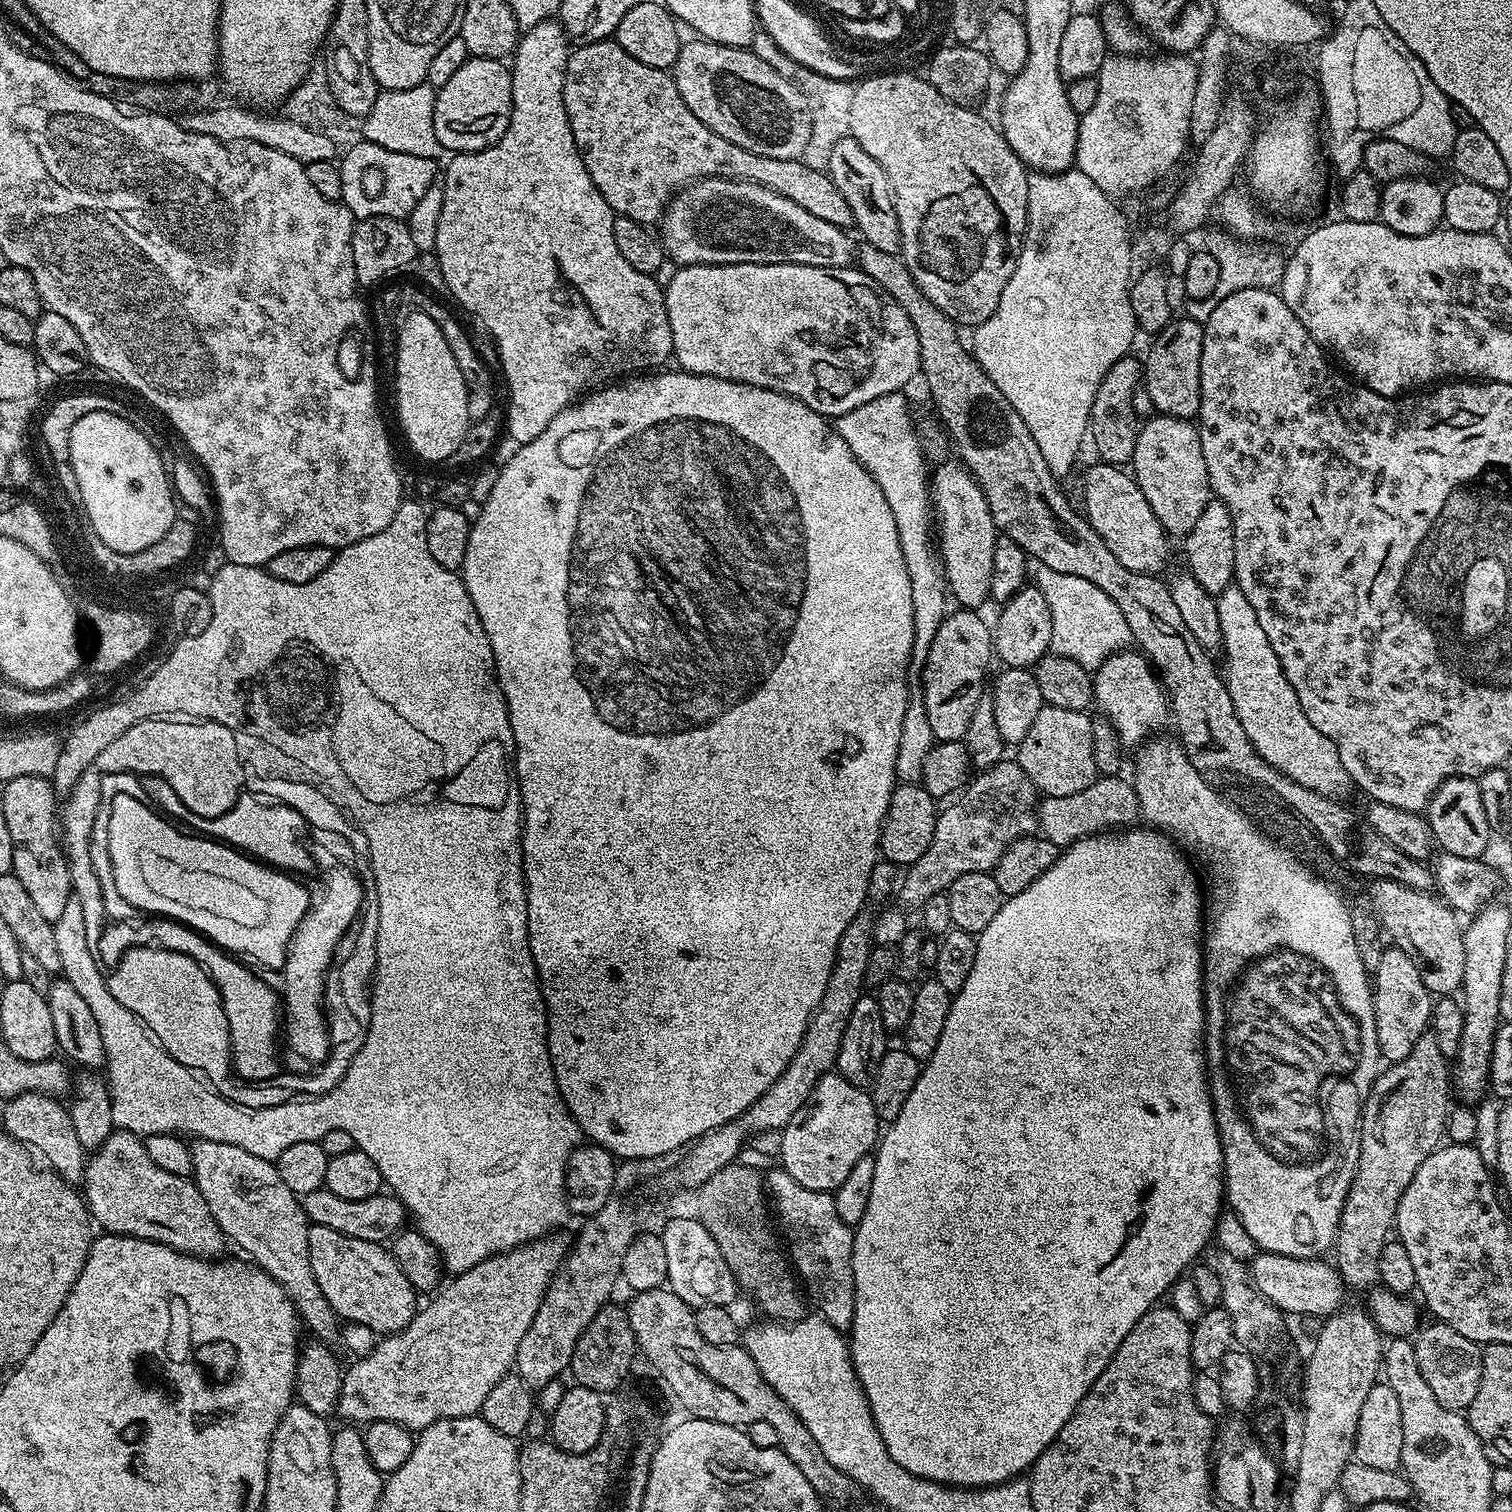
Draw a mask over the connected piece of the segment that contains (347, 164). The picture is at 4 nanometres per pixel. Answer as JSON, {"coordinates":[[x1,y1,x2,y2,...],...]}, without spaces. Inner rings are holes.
{"coordinates":[[365,140,358,142,348,148,351,149,338,166,342,178,341,203,347,206,355,219,374,216,407,219,426,190,435,183,438,174,437,161,388,151]]}

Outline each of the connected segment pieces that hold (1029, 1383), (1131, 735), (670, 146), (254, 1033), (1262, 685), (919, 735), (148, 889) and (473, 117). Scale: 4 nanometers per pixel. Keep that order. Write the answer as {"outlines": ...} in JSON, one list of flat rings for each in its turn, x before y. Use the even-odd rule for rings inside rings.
{"outlines":[[[1129,826,1129,827,1125,827,1125,828,1124,828,1124,829,1123,829,1123,830,1107,830,1107,831,1103,831,1103,832,1097,832,1097,834,1095,834,1095,835,1089,835,1089,836,1086,836,1086,837,1082,837,1082,838,1081,838,1081,839,1080,839,1080,840,1076,840,1076,841,1075,841,1075,842,1074,842,1074,843,1072,843,1072,844,1071,844,1071,845,1069,845,1069,846,1068,846,1068,847,1065,847,1065,848,1064,848,1064,849,1063,849,1063,851,1061,851,1061,852,1060,852,1060,853,1059,853,1059,855,1057,855,1057,858,1056,858,1056,860,1055,860,1055,861,1054,861,1054,862,1053,862,1053,864,1052,864,1052,865,1051,865,1051,866,1050,866,1050,870,1046,870,1046,871,1045,871,1045,872,1044,872,1044,873,1043,873,1043,874,1042,874,1042,875,1041,875,1041,876,1039,876,1039,877,1038,877,1038,878,1034,878,1034,882,1030,882,1030,886,1026,886,1026,890,1022,890,1022,891,1021,891,1021,892,1019,892,1019,894,1017,894,1017,895,1016,895,1016,896,1010,896,1010,897,1007,897,1007,899,1005,899,1005,900,1004,900,1004,901,1003,901,1003,903,1001,903,1001,905,1000,905,1000,909,999,909,999,910,998,910,998,914,994,914,994,919,992,919,992,921,991,921,991,922,990,922,990,926,986,926,986,930,982,930,982,931,981,931,981,932,980,932,980,933,979,933,979,934,978,934,978,935,977,935,977,936,976,936,976,957,975,957,975,958,974,958,974,970,970,970,970,978,966,978,966,982,965,982,965,983,964,983,964,985,963,985,963,986,962,986,962,990,961,990,961,991,960,991,960,992,958,992,958,993,955,993,955,995,953,995,953,998,952,998,952,1005,951,1005,951,1006,950,1006,950,1014,949,1014,949,1015,948,1015,948,1017,947,1017,947,1018,946,1018,946,1026,942,1026,942,1038,938,1038,938,1046,934,1046,934,1054,930,1054,930,1058,929,1058,929,1059,928,1059,928,1060,925,1060,925,1061,923,1061,923,1064,922,1064,922,1067,921,1067,921,1069,920,1069,920,1077,919,1077,919,1078,918,1078,918,1082,914,1082,914,1090,910,1090,910,1098,906,1098,906,1102,905,1102,905,1104,904,1104,904,1105,902,1105,902,1111,900,1111,900,1112,899,1112,899,1114,898,1114,898,1118,894,1118,894,1119,893,1119,893,1120,892,1120,892,1121,890,1121,890,1123,889,1123,889,1124,888,1124,888,1125,887,1125,887,1127,885,1127,885,1128,884,1128,884,1129,883,1129,883,1132,882,1132,882,1135,881,1135,881,1136,880,1136,880,1137,879,1137,879,1140,878,1140,878,1143,877,1143,877,1145,876,1145,876,1147,875,1147,875,1149,874,1149,874,1155,875,1155,875,1158,876,1158,876,1161,875,1161,875,1162,874,1162,874,1186,870,1186,870,1202,866,1202,866,1214,862,1214,862,1218,861,1218,861,1219,860,1219,860,1222,859,1222,859,1224,857,1224,857,1225,855,1225,855,1228,854,1228,854,1235,853,1235,853,1238,852,1238,852,1269,853,1269,853,1270,854,1270,854,1286,855,1286,855,1287,856,1287,856,1309,855,1309,855,1310,854,1310,854,1318,853,1318,853,1319,852,1319,852,1323,851,1323,851,1325,850,1325,850,1353,851,1353,851,1355,852,1355,852,1365,853,1365,853,1366,854,1366,854,1370,855,1370,855,1371,856,1371,856,1377,858,1377,858,1379,859,1379,859,1380,860,1380,860,1387,861,1387,861,1388,863,1388,863,1389,864,1389,864,1397,866,1397,866,1398,867,1398,867,1400,868,1400,868,1405,869,1405,869,1406,870,1406,870,1410,871,1410,871,1411,872,1411,872,1417,873,1417,873,1418,874,1418,874,1422,875,1422,875,1423,876,1423,876,1429,877,1429,877,1430,878,1430,878,1434,879,1434,879,1435,880,1435,880,1437,881,1437,881,1438,882,1438,882,1442,883,1442,883,1443,884,1443,884,1445,885,1445,885,1446,886,1446,886,1450,887,1450,887,1451,888,1451,888,1453,889,1453,889,1454,890,1454,890,1458,894,1458,894,1462,898,1462,898,1466,902,1466,902,1470,906,1470,906,1471,907,1471,907,1472,909,1472,909,1473,910,1473,910,1474,914,1474,914,1475,915,1475,915,1476,920,1476,920,1477,922,1477,922,1479,923,1479,923,1480,933,1480,933,1482,935,1482,935,1483,936,1483,936,1484,942,1484,942,1485,945,1485,945,1486,955,1486,955,1487,958,1487,958,1488,962,1488,962,1489,965,1489,965,1490,979,1490,979,1489,981,1489,981,1488,991,1488,991,1487,992,1487,992,1486,993,1486,993,1485,996,1485,996,1484,1002,1484,1002,1483,1005,1483,1005,1482,1007,1482,1007,1481,1010,1481,1010,1480,1015,1480,1015,1479,1017,1479,1017,1477,1019,1477,1019,1476,1020,1476,1020,1475,1021,1475,1021,1474,1024,1474,1024,1473,1027,1473,1027,1472,1028,1472,1028,1471,1029,1471,1029,1469,1031,1469,1031,1467,1032,1467,1032,1463,1034,1463,1034,1462,1035,1462,1035,1461,1036,1461,1036,1460,1037,1460,1037,1459,1038,1459,1038,1458,1039,1458,1039,1456,1041,1456,1041,1455,1042,1455,1042,1453,1043,1453,1043,1452,1044,1452,1044,1451,1046,1451,1046,1450,1047,1450,1047,1448,1048,1448,1048,1447,1049,1447,1049,1446,1050,1446,1050,1442,1054,1442,1054,1438,1055,1438,1055,1437,1056,1437,1056,1435,1058,1435,1058,1434,1059,1434,1059,1432,1060,1432,1060,1431,1061,1431,1061,1430,1062,1430,1062,1426,1066,1426,1066,1422,1067,1422,1067,1421,1068,1421,1068,1419,1069,1419,1069,1418,1070,1418,1070,1417,1071,1417,1071,1416,1072,1416,1072,1415,1073,1415,1073,1414,1074,1414,1074,1410,1075,1410,1075,1409,1076,1409,1076,1408,1077,1408,1077,1406,1079,1406,1079,1405,1080,1405,1080,1403,1081,1403,1081,1402,1082,1402,1082,1398,1083,1398,1083,1397,1084,1397,1084,1396,1085,1396,1085,1395,1086,1395,1086,1393,1087,1393,1087,1392,1088,1392,1088,1391,1089,1391,1089,1390,1091,1390,1091,1388,1092,1388,1092,1387,1093,1387,1093,1386,1094,1386,1094,1382,1095,1382,1095,1381,1096,1381,1096,1379,1098,1379,1098,1377,1099,1377,1099,1376,1100,1376,1100,1375,1101,1375,1101,1374,1102,1374,1102,1370,1106,1370,1106,1366,1107,1366,1107,1365,1108,1365,1108,1363,1109,1363,1109,1362,1110,1362,1110,1358,1111,1358,1111,1357,1112,1357,1112,1356,1113,1356,1113,1354,1115,1354,1115,1352,1116,1352,1116,1351,1117,1351,1117,1350,1118,1350,1118,1346,1122,1346,1122,1338,1126,1338,1126,1334,1130,1334,1130,1330,1134,1330,1134,1326,1135,1326,1135,1325,1136,1325,1136,1323,1137,1323,1137,1322,1138,1322,1138,1318,1142,1318,1142,1314,1146,1314,1146,1313,1147,1313,1147,1312,1149,1312,1149,1311,1150,1311,1150,1309,1151,1309,1151,1308,1155,1308,1155,1307,1157,1307,1157,1304,1158,1304,1158,1301,1159,1301,1159,1300,1156,1300,1156,1299,1158,1299,1158,1298,1159,1298,1159,1296,1160,1296,1160,1295,1162,1295,1162,1294,1163,1294,1163,1292,1164,1292,1164,1295,1165,1295,1165,1293,1167,1293,1167,1292,1168,1292,1168,1291,1169,1291,1169,1289,1171,1289,1171,1287,1172,1287,1172,1285,1173,1285,1173,1284,1175,1284,1175,1283,1176,1283,1176,1281,1177,1281,1177,1280,1179,1280,1179,1279,1181,1279,1181,1277,1183,1277,1183,1276,1184,1276,1184,1275,1185,1275,1185,1273,1187,1273,1187,1272,1188,1272,1188,1271,1189,1271,1189,1269,1191,1269,1191,1268,1192,1268,1192,1267,1193,1267,1193,1265,1195,1265,1195,1264,1196,1264,1196,1263,1197,1263,1197,1261,1199,1261,1199,1260,1200,1260,1200,1259,1201,1259,1201,1256,1202,1256,1202,1253,1203,1253,1203,1252,1204,1252,1204,1251,1205,1251,1205,1249,1207,1249,1207,1248,1208,1248,1208,1247,1209,1247,1209,1244,1210,1244,1210,1241,1211,1241,1211,1240,1212,1240,1212,1239,1213,1239,1213,1236,1214,1236,1214,1233,1215,1233,1215,1231,1216,1231,1216,1223,1217,1223,1217,1220,1218,1220,1218,1218,1219,1218,1219,1216,1220,1216,1220,1214,1221,1214,1221,1213,1222,1213,1222,1205,1223,1205,1223,1204,1224,1204,1224,1203,1225,1203,1225,1200,1226,1200,1226,1197,1225,1197,1225,1194,1224,1194,1224,1159,1223,1159,1223,1158,1222,1158,1222,1146,1221,1146,1221,1145,1220,1145,1220,1131,1218,1131,1218,1130,1217,1130,1217,1129,1216,1129,1216,1112,1215,1112,1215,1111,1214,1111,1214,1110,1213,1110,1213,1109,1212,1109,1212,1096,1211,1096,1211,1095,1210,1095,1210,1093,1209,1093,1209,1092,1208,1092,1208,1073,1207,1073,1207,1071,1206,1071,1206,1061,1205,1061,1205,1059,1204,1059,1204,1049,1203,1049,1203,1047,1202,1047,1202,1045,1203,1045,1203,1043,1204,1043,1204,953,1203,953,1203,951,1202,951,1202,937,1203,937,1203,936,1204,936,1204,935,1205,935,1205,932,1206,932,1206,900,1205,900,1205,897,1204,897,1204,900,1203,900,1203,898,1202,898,1202,897,1200,897,1200,884,1199,884,1199,882,1198,882,1198,881,1196,881,1196,876,1195,876,1195,874,1194,874,1194,873,1192,873,1192,868,1191,868,1191,866,1190,866,1190,865,1188,865,1188,860,1187,860,1187,858,1188,858,1188,859,1189,859,1189,857,1188,857,1188,856,1187,856,1187,855,1185,855,1185,853,1184,853,1184,852,1183,852,1183,851,1181,851,1181,849,1180,849,1180,848,1179,848,1179,847,1177,847,1177,845,1176,845,1176,844,1175,844,1175,843,1174,843,1174,841,1173,841,1173,839,1172,839,1172,837,1170,837,1170,836,1168,836,1168,835,1166,835,1166,833,1165,833,1165,832,1162,832,1162,831,1159,831,1159,830,1157,830,1157,829,1156,829,1156,828,1155,828,1155,827,1152,827,1152,826,1143,826,1143,827,1144,827,1144,828,1138,828,1138,827,1139,827,1139,826]],[[1123,650,1106,658,1092,676,1092,695,1095,707,1101,708,1117,738,1124,746,1139,746,1149,739,1150,733,1170,716,1170,705,1159,675,1149,659,1139,650]],[[615,39,595,40,593,44,581,43,577,48,580,49,578,49,577,52,575,49,575,51,569,55,568,65,566,65,566,74,564,75,564,105,566,106,566,114,568,115,570,130,574,134,574,142,580,151,582,162,586,166,586,170,590,174,594,186,598,186,602,198,606,198,606,202,611,206,617,216,634,218,640,224,649,226,655,225,655,220,663,214,664,207,668,204,668,195,670,195,675,188,677,188,677,190,683,189,685,186,691,184,692,181,706,176,726,176,729,180,749,180,755,184,766,186,770,190,774,190,778,194,790,198,790,202,798,202,798,206,802,206,802,210,810,210,810,214,814,214,834,226,845,230,853,227,850,206,846,206,846,198,842,198,838,186,834,186,834,182,828,177,828,173,823,167,811,168,810,165,804,164,805,161,803,159,779,160,778,158,770,158,769,156,759,156,750,150,746,150,742,146,734,146,734,142,730,142,726,138,714,134,714,130,707,128,706,125,692,113,690,106,686,106,686,102,682,102,682,94,678,94,678,86,676,85,675,79,673,79,665,69,646,66,646,62,638,62,638,58,626,54,626,50,622,50,622,46,617,44]],[[240,972,240,984,236,984,236,988,224,988,224,1004,240,1004,240,1012,236,1012,236,1008,228,1008,228,1020,232,1020,232,1040,236,1040,236,1064,240,1064,240,1074,244,1080,253,1082,264,1082,269,1078,275,1077,281,1071,280,1056,276,1053,276,1040,278,1044,278,992,275,987,272,988,265,981,266,979,257,976,254,972,250,976,244,976,244,972]],[[1234,582,1228,584,1226,590,1217,595,1216,605,1218,606,1218,622,1222,628,1223,646,1220,652,1222,657,1224,656,1224,668,1222,664,1224,685,1234,702,1235,713,1239,722,1242,723,1248,741,1268,765,1274,766,1292,781,1331,798,1342,795,1340,793,1349,788,1350,781,1348,772,1338,758,1338,748,1332,739,1327,738,1326,734,1322,734,1310,724,1301,703,1298,702,1298,694,1294,693,1294,688,1286,678,1285,671,1282,670,1281,660,1274,653,1266,632,1258,623,1257,614,1251,609,1250,602,1242,594,1241,588]],[[903,391,891,392,890,394,882,394,882,396,880,398,874,398,874,400,872,402,866,402,862,406,858,406,857,408,855,408,854,410,850,410,846,414,842,414,841,416,835,417,834,431,836,433,838,433,838,435,841,438,843,438,843,440,846,442,846,446,850,446,850,450,854,454,854,458,858,458,858,462,862,465,863,468,866,469,866,471,869,474,872,475,872,477,874,478,874,482,878,482,878,486,882,490,882,494,886,498,886,502,890,502,890,510,894,514,894,522,898,526,898,538,900,539,900,545,902,546,902,554,904,555,904,561,906,562,906,570,910,574,910,590,912,591,912,601,914,602,914,646,912,647,912,663,908,665,908,705,906,706,906,718,902,718,902,734,898,738,898,758,896,759,896,779,897,779,897,781,899,781,899,783,902,783,902,784,920,784,920,779,922,778,922,762,926,762,926,754,930,754,930,750,932,749,932,745,934,743,934,737,933,737,932,731,930,730,930,718,926,718,926,706,924,705,924,681,923,681,922,677,924,675,924,667,926,666,926,654,930,650,930,642,934,642,934,634,938,634,938,626,942,626,945,615,946,615,946,607,944,608,944,596,945,596,945,600,946,600,946,581,942,575,941,565,938,563,937,557,934,555,933,549,932,549,932,552,930,549,928,549,928,516,929,516,929,520,930,520,930,514,929,514,929,512,930,512,930,510,929,510,929,508,930,508,930,494,929,494,930,480,929,480,929,477,927,476,926,468,925,468,925,472,924,472,924,452,922,449,920,449,920,440,918,437,916,437,915,426,912,425,912,412,910,409,908,409,908,400,906,397,904,397,904,395,905,395,905,393]],[[104,796,104,798,102,798,102,808,104,808,104,806,112,806,112,808,114,808,114,818,108,816,108,864,110,864,110,876,112,876,112,884,114,884,114,890,118,892,118,896,120,896,132,910,136,910,136,914,138,914,138,918,140,918,140,922,132,926,134,930,136,930,138,926,144,926,144,924,166,922,166,924,175,924,176,927,179,928,185,926,186,930,193,931,206,945,217,948,220,951,220,955,227,955,229,959,234,962,252,966,255,965,255,960,261,960,264,964,270,963,271,960,274,962,283,961,284,955,280,953,280,948,284,948,284,940,288,940,288,932,292,932,292,924,296,924,296,920,300,920,300,912,304,912,304,892,300,892,300,888,296,888,296,884,292,884,292,880,284,880,284,876,272,876,272,872,264,872,264,868,252,868,252,864,248,864,248,860,240,860,240,856,232,856,232,852,228,852,225,848,216,848,216,844,208,844,208,840,200,840,200,836,196,836,196,832,192,832,192,824,182,822,180,826,174,826,174,824,170,824,168,816,158,814,158,812,154,812,154,810,144,810,144,808,148,808,148,806,144,806,142,802,134,802,134,800,130,800,130,798,126,798,126,796]],[[481,56,471,57,459,68,446,86,439,88,434,102,434,134,438,134,438,142,445,153,480,152,497,144,506,134,510,114,512,113,512,74,504,60,491,60]]]}

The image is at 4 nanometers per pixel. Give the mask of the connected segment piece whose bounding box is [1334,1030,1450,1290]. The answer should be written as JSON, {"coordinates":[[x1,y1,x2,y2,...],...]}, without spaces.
{"coordinates":[[1430,1030,1424,1032,1418,1042,1414,1042,1414,1050,1410,1050,1406,1058,1389,1063,1377,1075,1364,1103,1364,1113,1360,1116,1360,1157,1356,1163,1356,1173,1352,1176,1352,1185,1344,1199,1334,1245,1334,1267,1349,1289,1368,1290,1380,1279,1378,1254,1382,1254,1382,1246,1390,1239,1396,1223,1398,1202,1402,1194,1406,1194,1410,1178,1418,1174,1418,1166,1422,1166,1428,1155,1436,1151,1445,1135,1450,1111,1448,1088,1450,1092,1450,1064,1442,1050,1438,1050,1438,1038]]}

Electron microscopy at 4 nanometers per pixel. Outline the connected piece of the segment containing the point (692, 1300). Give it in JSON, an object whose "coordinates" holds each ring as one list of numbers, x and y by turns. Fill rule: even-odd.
{"coordinates":[[673,1215,660,1237,662,1246,666,1246,667,1287,678,1294,682,1302,692,1305,696,1310,731,1305,731,1300,738,1293,736,1279,718,1242,710,1238,710,1230,706,1230,706,1226,702,1226,698,1218,692,1217,691,1220,688,1216]]}

